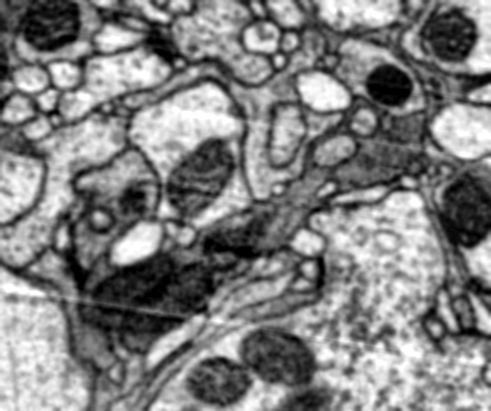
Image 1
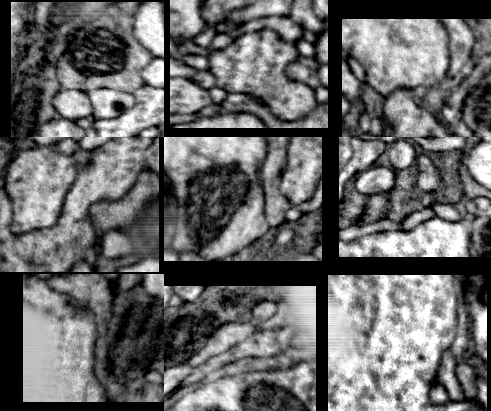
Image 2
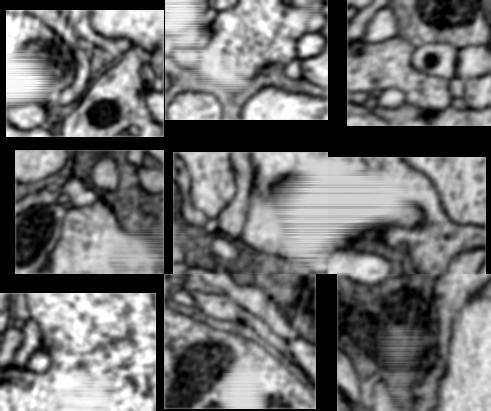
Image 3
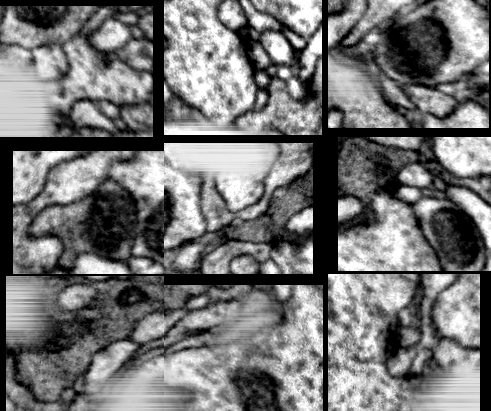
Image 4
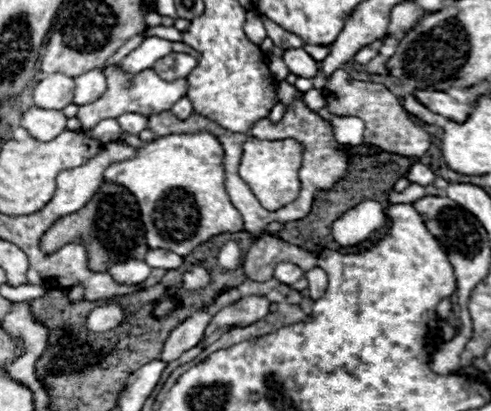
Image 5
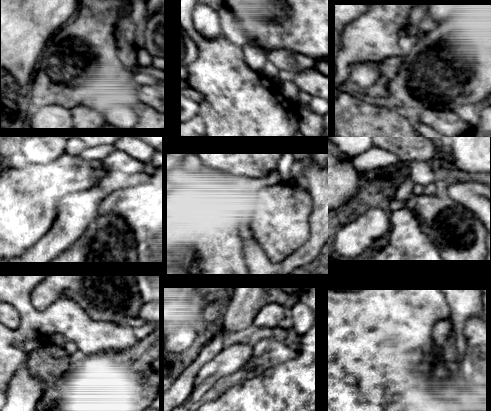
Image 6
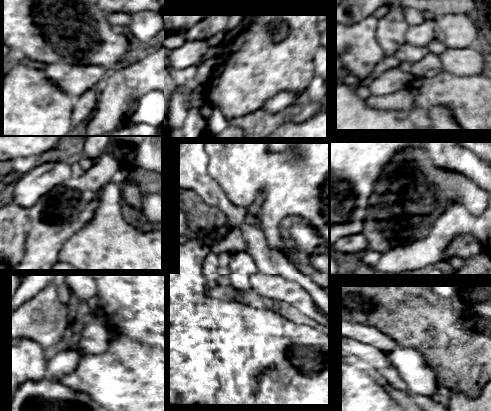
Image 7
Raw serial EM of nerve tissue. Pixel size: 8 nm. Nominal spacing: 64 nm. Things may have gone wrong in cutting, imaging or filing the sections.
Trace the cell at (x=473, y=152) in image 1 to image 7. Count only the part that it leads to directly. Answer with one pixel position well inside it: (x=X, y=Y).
(x=32, y=119)

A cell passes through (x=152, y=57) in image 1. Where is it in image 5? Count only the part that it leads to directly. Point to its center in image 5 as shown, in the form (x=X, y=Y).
(x=140, y=92)

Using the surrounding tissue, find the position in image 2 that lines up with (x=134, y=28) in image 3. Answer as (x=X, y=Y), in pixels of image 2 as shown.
(x=397, y=71)

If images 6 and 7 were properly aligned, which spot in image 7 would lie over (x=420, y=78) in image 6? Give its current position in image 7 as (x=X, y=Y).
(x=87, y=33)

